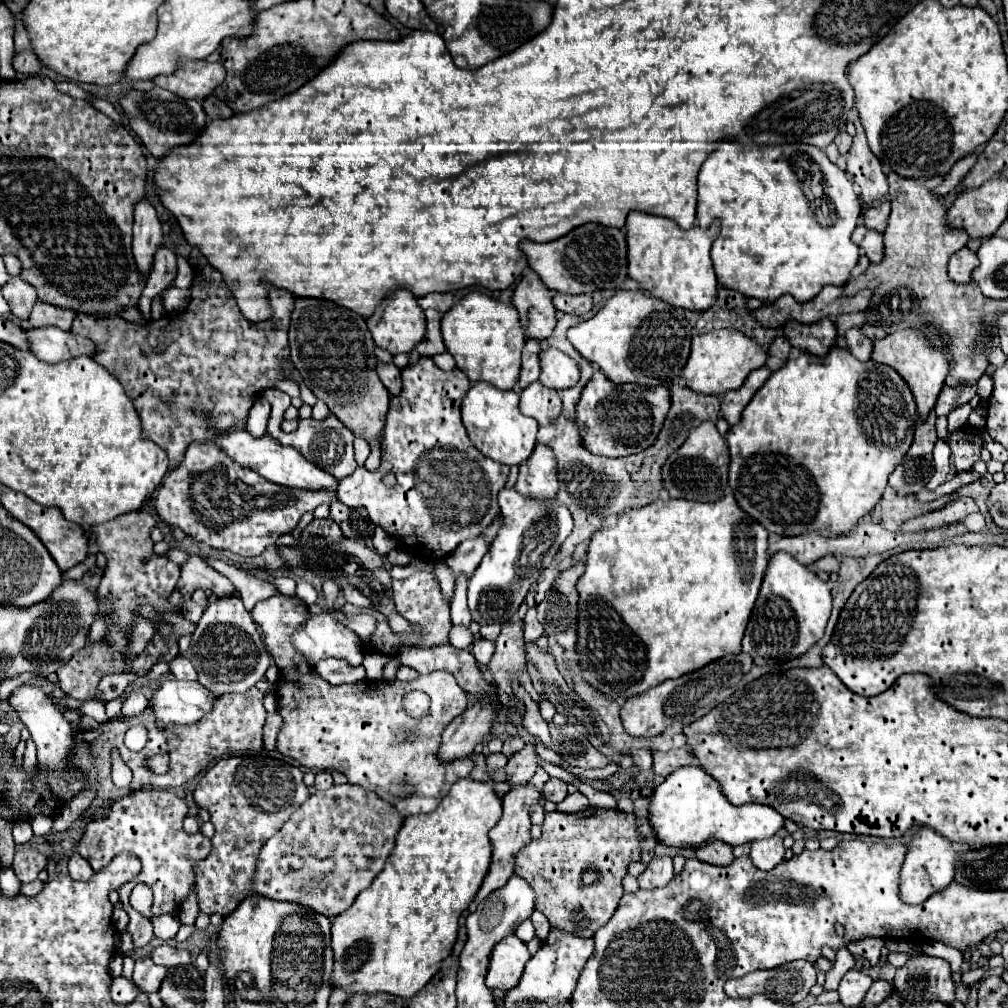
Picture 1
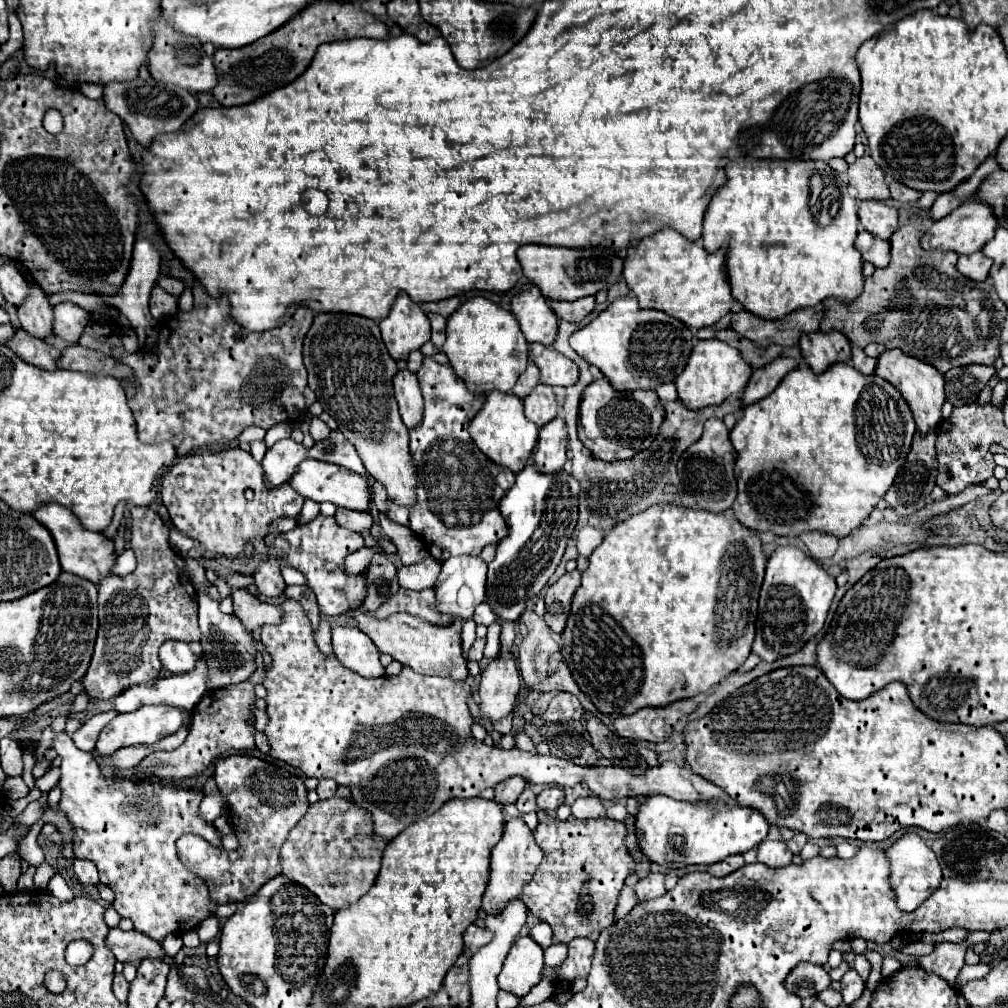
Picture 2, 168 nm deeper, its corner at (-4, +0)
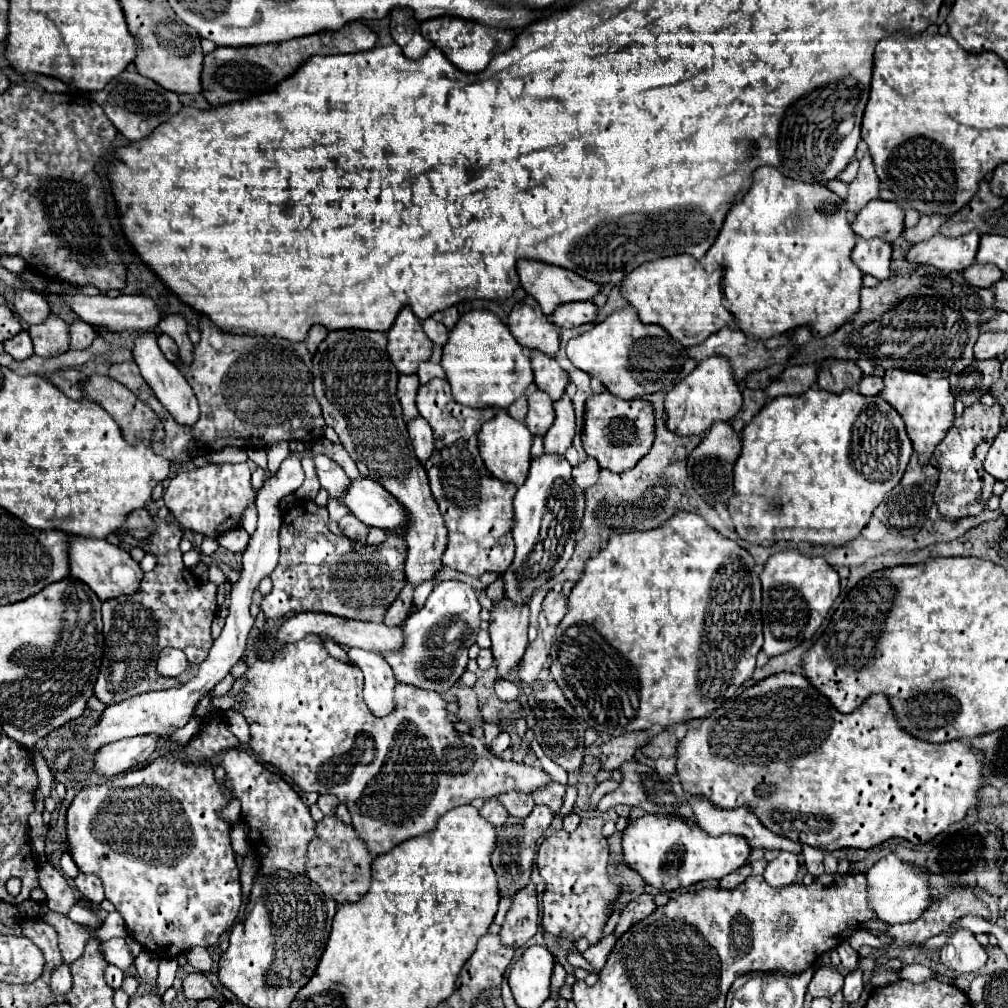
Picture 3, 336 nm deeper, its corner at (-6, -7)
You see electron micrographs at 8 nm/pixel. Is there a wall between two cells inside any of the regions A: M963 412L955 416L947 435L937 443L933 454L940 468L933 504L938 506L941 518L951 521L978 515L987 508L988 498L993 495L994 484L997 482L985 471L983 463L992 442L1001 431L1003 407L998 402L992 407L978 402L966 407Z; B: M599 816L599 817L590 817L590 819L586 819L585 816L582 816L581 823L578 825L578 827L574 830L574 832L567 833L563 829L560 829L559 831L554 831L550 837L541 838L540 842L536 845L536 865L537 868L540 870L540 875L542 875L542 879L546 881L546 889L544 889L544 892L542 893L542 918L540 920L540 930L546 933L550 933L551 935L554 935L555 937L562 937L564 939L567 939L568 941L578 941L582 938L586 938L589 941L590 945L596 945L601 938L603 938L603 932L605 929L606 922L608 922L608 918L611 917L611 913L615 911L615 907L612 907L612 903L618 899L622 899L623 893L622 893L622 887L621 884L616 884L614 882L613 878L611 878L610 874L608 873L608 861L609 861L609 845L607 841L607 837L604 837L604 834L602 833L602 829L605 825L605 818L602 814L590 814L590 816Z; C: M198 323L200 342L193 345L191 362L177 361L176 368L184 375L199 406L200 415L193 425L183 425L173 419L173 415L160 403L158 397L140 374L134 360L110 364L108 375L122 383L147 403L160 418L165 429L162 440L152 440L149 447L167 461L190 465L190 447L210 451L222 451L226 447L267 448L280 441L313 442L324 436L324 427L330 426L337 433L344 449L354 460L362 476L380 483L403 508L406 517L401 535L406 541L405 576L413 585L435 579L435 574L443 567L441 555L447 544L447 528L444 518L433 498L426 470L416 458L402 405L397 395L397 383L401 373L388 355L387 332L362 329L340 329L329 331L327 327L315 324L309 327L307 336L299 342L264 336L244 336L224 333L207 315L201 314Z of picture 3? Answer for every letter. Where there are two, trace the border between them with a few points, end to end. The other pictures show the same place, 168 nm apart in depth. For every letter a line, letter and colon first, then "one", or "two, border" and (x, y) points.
A: one
B: one
C: two, border (329, 331), (316, 347), (312, 356), (311, 366), (312, 389), (326, 425)

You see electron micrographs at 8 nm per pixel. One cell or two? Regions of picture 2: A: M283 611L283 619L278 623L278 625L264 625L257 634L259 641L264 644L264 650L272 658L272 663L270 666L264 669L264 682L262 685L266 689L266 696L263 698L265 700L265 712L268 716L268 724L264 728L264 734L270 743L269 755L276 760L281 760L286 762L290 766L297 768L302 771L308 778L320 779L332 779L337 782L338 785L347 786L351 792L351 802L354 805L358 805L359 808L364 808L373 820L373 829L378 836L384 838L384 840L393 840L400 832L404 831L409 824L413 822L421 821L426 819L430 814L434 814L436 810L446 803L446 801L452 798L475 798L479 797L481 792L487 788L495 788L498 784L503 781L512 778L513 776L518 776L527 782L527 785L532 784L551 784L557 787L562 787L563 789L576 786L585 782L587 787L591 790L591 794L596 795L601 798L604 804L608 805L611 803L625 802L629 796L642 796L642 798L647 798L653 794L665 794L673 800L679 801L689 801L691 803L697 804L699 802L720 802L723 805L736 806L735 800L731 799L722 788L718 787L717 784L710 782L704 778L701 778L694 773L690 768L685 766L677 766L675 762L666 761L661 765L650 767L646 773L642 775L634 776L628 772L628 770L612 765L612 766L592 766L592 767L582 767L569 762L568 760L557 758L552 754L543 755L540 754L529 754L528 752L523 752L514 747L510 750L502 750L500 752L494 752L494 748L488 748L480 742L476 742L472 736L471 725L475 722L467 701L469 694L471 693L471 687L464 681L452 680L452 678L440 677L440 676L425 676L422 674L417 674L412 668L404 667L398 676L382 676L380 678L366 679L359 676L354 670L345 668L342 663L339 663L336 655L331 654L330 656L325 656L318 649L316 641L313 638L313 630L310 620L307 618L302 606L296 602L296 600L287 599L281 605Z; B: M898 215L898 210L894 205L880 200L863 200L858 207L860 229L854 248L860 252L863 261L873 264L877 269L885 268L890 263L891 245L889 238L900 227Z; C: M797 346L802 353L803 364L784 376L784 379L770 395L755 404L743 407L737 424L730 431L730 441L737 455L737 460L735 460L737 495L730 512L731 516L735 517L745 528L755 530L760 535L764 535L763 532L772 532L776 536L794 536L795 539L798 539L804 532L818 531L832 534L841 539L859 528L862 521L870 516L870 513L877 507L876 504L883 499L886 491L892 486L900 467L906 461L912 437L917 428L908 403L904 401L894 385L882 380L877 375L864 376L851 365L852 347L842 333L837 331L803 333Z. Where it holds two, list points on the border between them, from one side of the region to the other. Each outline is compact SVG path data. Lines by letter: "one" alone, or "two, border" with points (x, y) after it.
A: one
B: two, border (860, 228), (874, 235), (888, 240)
C: two, border (803, 363), (815, 374), (824, 371), (836, 362), (850, 363)

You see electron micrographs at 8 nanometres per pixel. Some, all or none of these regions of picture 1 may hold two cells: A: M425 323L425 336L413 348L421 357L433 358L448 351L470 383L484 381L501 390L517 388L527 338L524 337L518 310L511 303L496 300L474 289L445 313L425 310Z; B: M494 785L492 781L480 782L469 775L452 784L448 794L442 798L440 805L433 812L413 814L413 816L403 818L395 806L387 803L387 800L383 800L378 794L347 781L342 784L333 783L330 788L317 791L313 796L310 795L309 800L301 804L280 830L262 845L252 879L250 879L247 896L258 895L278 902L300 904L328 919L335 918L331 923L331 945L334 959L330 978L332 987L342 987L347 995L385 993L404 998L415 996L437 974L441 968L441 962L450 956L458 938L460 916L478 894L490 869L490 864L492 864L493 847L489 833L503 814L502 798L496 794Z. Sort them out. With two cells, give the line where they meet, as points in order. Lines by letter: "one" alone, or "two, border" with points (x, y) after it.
A: two, border (443, 313), (440, 320), (440, 331), (443, 344), (447, 350)
B: two, border (405, 818), (381, 870), (353, 902), (334, 917)

